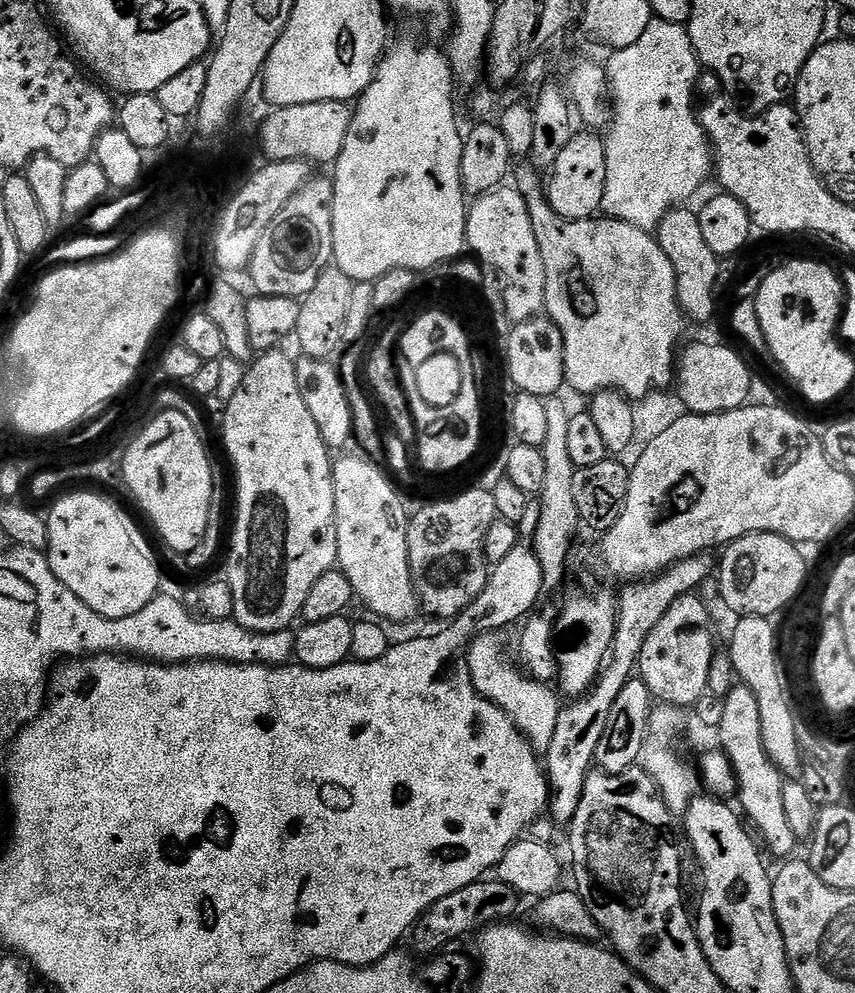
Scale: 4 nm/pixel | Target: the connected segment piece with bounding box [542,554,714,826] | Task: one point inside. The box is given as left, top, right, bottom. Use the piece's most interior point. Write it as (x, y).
(570, 757)

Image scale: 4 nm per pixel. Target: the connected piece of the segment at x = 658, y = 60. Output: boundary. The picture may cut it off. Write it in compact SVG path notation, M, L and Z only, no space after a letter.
M653 19L652 24L648 25L646 32L642 34L642 38L632 46L626 49L618 49L613 51L608 57L606 63L606 71L608 73L608 83L610 85L610 99L612 102L612 122L606 132L604 140L604 149L606 150L606 194L604 195L604 207L602 209L605 217L613 220L621 220L630 226L640 228L649 234L655 233L660 227L662 218L666 218L666 214L677 206L684 206L689 203L688 199L703 186L714 172L714 153L712 145L709 141L707 132L700 125L697 109L692 109L692 91L696 88L696 79L702 73L702 65L696 57L696 51L692 45L692 39L688 33L687 27L683 24L675 24L674 22L666 22L665 20Z

